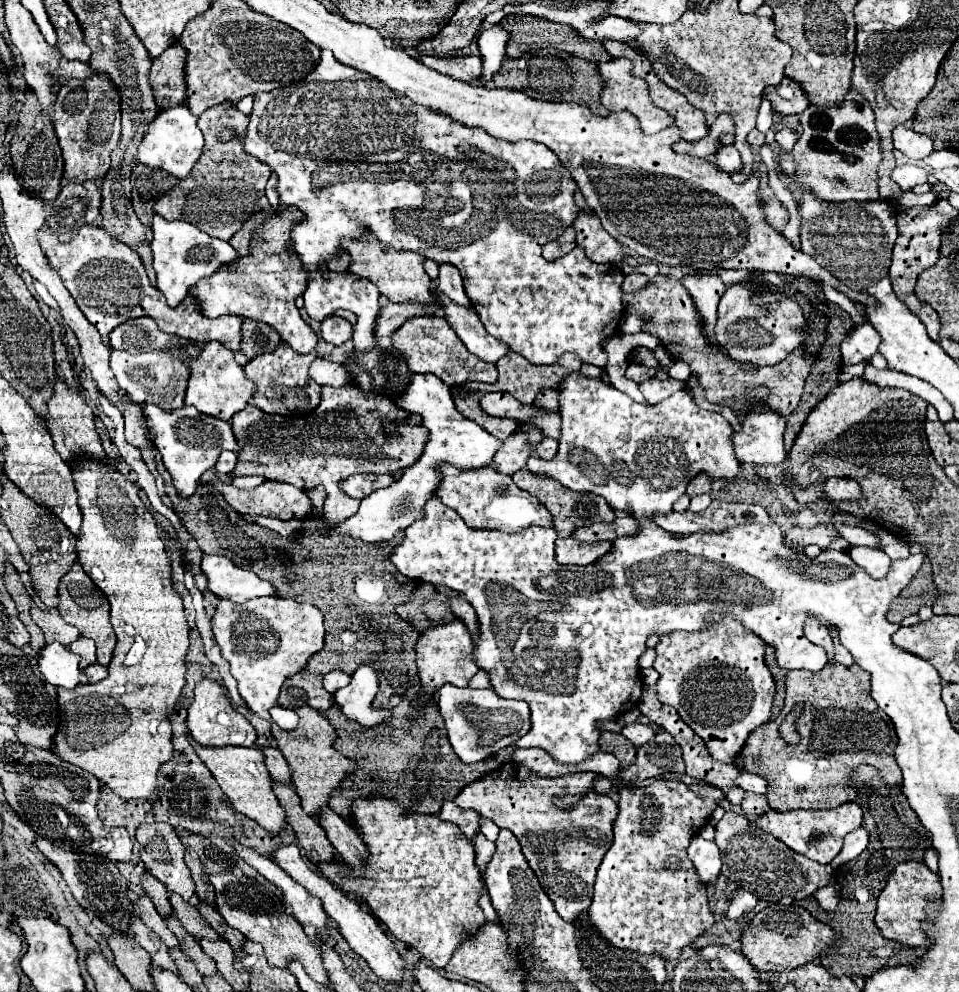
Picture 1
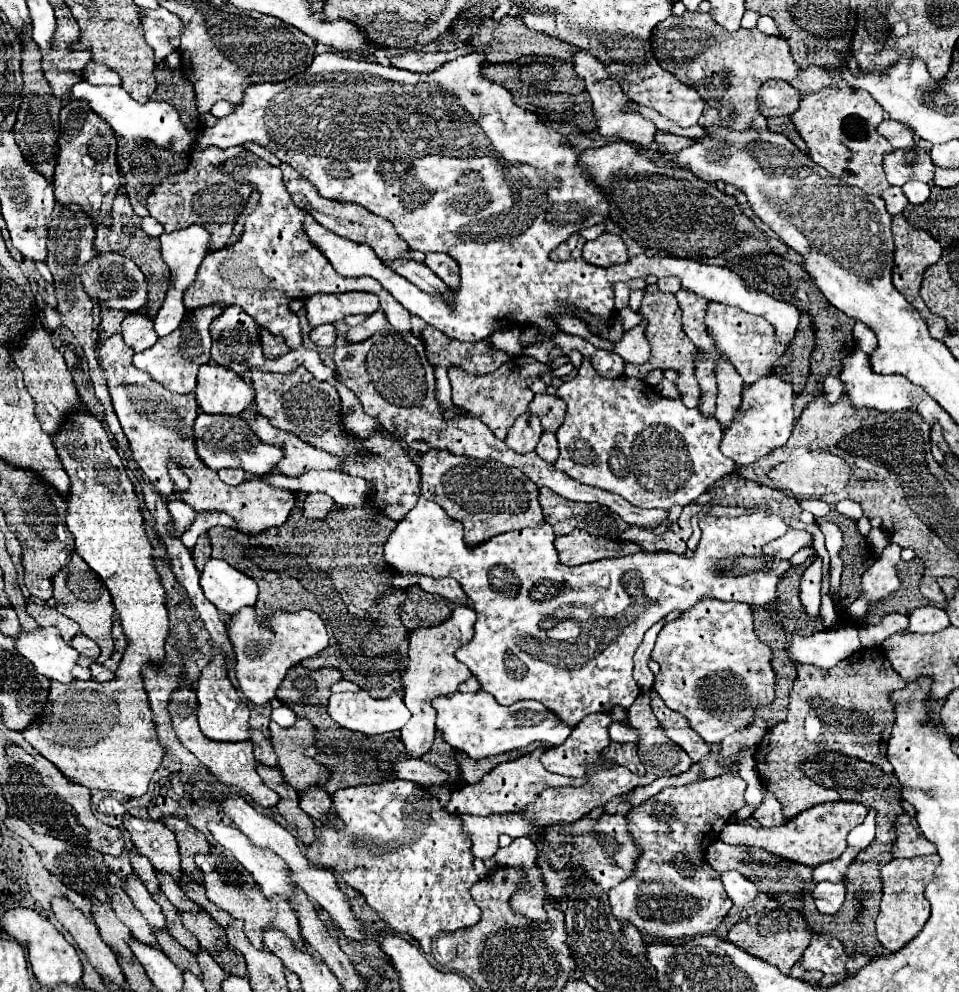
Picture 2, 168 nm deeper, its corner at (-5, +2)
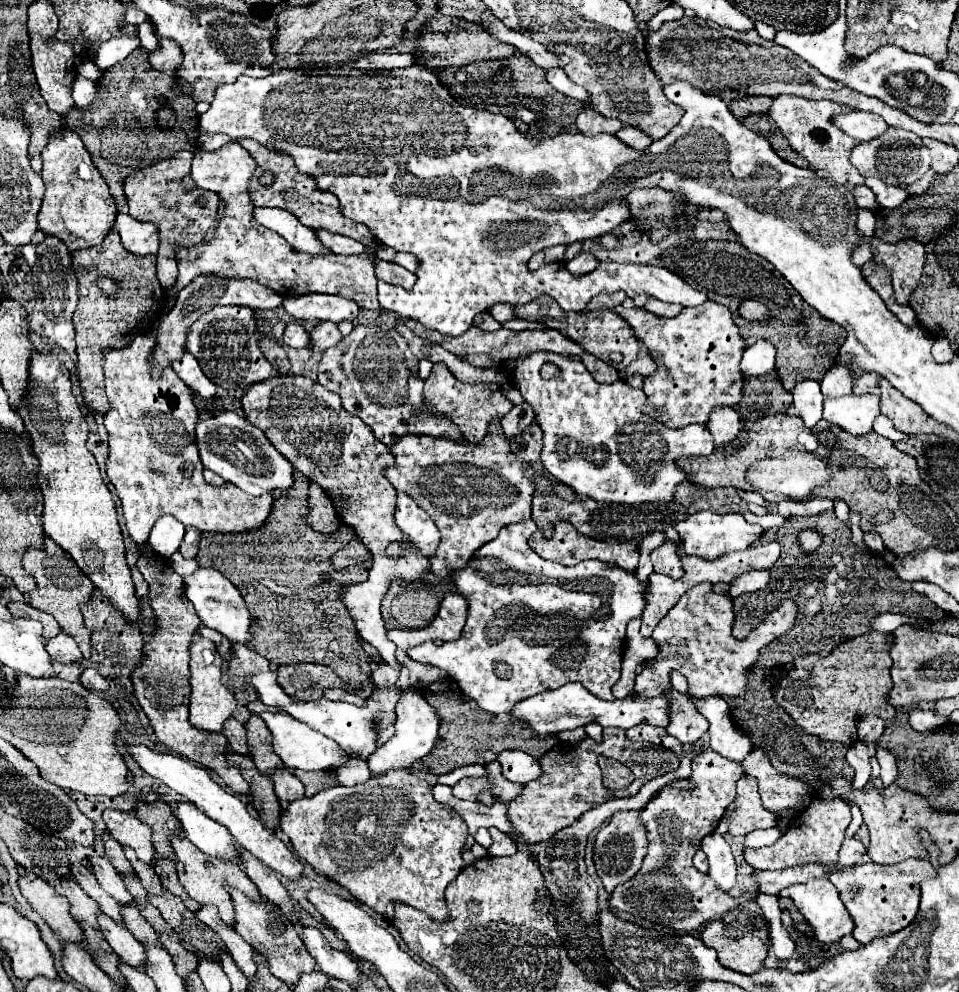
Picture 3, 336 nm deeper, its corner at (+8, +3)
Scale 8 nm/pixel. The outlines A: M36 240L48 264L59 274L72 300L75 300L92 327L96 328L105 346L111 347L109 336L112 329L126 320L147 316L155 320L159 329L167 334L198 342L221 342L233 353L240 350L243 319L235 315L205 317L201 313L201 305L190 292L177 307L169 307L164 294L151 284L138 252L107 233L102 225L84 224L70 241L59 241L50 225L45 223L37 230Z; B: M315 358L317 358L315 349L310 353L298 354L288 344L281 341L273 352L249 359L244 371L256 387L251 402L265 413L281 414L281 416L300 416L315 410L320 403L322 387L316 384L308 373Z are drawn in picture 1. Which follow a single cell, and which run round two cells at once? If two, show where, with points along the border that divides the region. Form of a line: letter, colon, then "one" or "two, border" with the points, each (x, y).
A: one
B: one

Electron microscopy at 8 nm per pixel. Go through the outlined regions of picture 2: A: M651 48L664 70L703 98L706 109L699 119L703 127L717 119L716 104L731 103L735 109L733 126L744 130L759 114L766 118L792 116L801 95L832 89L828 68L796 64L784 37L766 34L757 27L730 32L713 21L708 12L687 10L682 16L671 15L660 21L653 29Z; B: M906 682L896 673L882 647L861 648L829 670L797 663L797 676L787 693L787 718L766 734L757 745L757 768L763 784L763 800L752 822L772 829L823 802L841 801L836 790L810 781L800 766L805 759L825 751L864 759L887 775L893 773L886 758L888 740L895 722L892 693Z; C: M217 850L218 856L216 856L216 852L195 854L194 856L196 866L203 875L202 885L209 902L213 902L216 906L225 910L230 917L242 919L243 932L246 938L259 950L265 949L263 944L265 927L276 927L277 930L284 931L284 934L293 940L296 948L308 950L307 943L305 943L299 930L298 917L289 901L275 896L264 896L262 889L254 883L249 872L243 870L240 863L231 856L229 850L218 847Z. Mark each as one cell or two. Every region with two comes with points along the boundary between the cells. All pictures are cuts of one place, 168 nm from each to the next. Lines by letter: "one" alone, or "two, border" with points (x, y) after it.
A: two, border (801, 94), (783, 79), (768, 79), (759, 88), (756, 95), (759, 113)
B: two, border (764, 789), (767, 789), (779, 803), (780, 812), (785, 820)
C: one

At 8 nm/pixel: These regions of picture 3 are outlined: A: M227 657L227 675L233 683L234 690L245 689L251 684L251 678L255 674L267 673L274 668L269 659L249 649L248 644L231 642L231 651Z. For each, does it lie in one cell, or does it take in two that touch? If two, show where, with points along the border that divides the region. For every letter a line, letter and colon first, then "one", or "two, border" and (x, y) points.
A: one

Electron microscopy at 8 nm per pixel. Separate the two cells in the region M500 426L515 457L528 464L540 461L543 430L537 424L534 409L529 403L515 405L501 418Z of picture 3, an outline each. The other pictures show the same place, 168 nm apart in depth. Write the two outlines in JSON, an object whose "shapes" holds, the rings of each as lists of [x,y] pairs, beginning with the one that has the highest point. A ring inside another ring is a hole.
{"shapes":[[[[524,402],[522,405],[515,405],[507,415],[504,415],[500,420],[500,426],[504,437],[510,441],[527,430],[527,426],[534,420],[536,420],[534,409],[529,403]]],[[[534,420],[531,425],[527,426],[520,435],[516,435],[510,442],[511,452],[518,457],[520,461],[525,461],[528,464],[540,461],[542,443],[543,443],[543,430]]]]}

